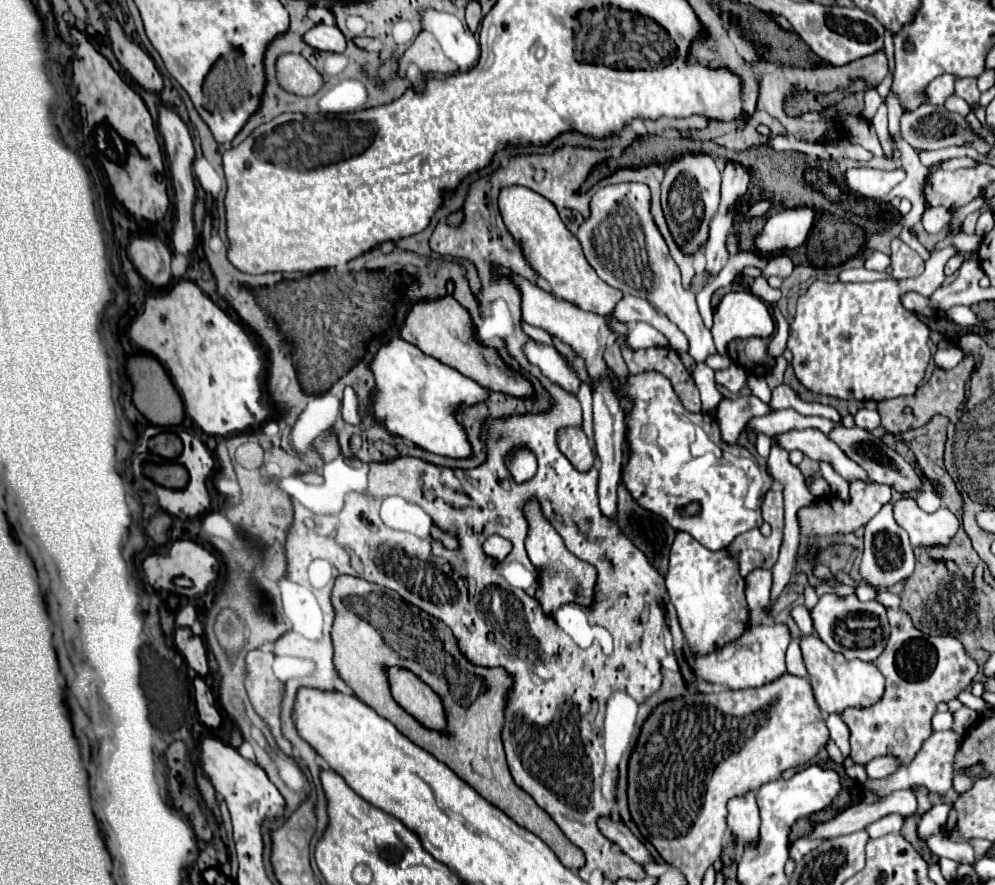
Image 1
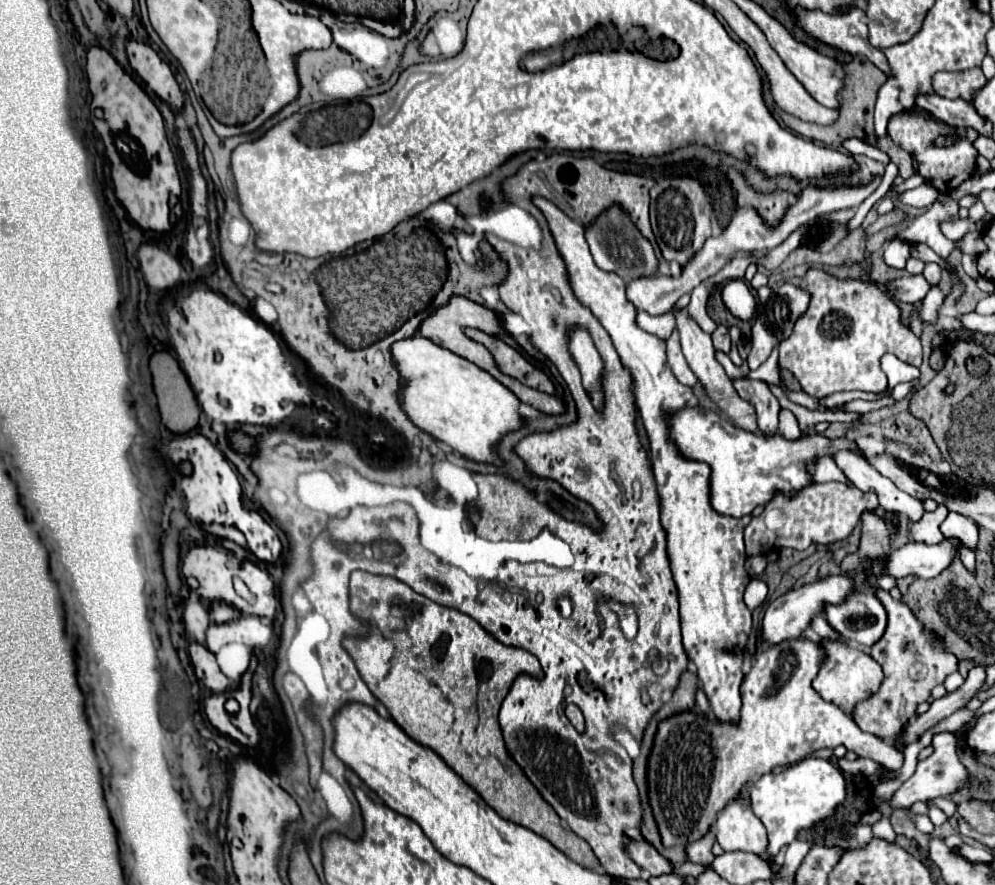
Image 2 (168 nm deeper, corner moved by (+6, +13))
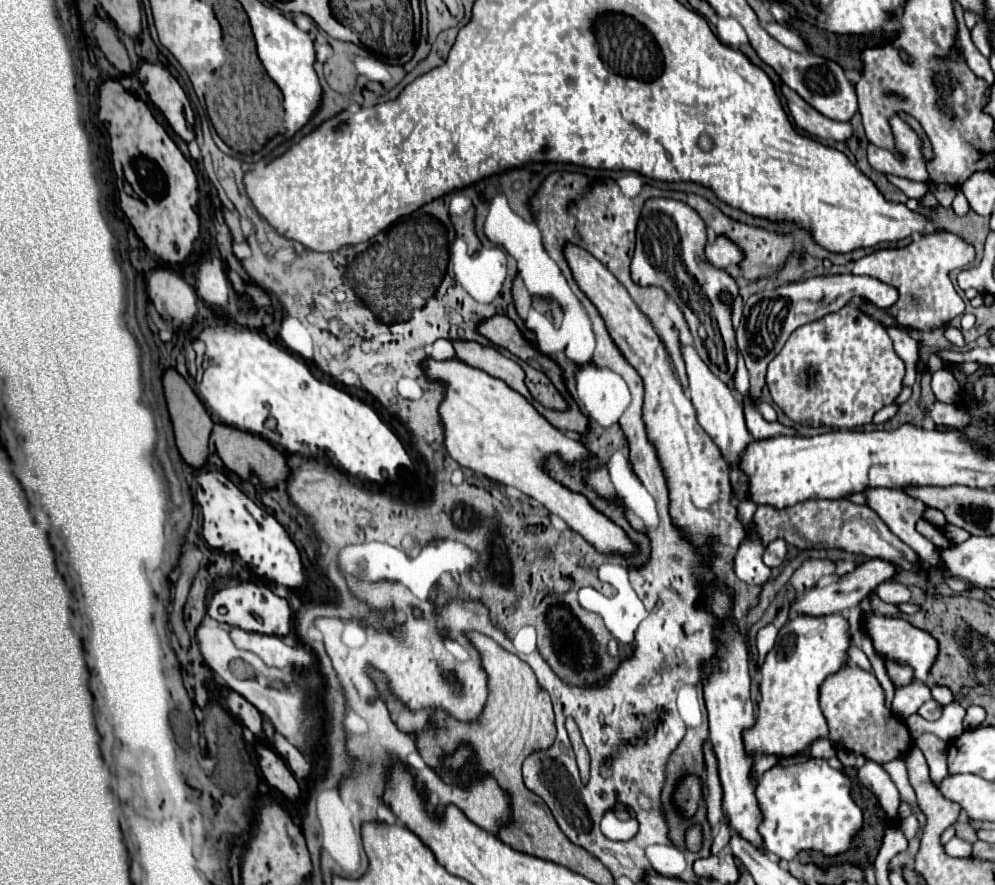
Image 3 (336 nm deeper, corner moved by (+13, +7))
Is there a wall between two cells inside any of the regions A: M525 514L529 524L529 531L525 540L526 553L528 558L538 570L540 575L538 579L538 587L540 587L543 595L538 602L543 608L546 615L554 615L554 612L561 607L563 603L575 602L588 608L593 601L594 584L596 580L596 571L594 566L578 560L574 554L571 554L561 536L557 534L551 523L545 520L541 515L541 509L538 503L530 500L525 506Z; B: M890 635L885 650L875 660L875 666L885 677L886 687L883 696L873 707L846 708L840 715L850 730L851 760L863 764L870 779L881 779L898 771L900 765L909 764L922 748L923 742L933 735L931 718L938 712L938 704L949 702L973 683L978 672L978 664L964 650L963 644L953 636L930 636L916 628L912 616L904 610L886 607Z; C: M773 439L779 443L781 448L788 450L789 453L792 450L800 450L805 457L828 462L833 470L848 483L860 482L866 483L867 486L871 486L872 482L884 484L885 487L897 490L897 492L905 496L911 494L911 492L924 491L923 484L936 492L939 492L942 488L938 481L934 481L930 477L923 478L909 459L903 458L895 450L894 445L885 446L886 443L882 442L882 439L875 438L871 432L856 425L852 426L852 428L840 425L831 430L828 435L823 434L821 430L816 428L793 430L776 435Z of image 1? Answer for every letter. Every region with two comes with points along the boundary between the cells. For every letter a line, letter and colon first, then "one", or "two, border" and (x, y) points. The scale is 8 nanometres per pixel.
A: one
B: two, border (900, 764), (899, 759), (888, 752), (885, 755), (873, 757), (864, 765)
C: two, border (827, 437), (855, 461), (872, 481)

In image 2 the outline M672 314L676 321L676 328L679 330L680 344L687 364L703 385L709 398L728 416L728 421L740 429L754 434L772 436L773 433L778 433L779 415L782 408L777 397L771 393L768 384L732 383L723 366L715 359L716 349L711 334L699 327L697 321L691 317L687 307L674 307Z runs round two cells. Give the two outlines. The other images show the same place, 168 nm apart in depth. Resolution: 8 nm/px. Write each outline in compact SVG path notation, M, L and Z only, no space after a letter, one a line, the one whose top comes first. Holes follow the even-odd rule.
M674 307L672 308L672 314L676 321L676 328L679 330L680 344L683 355L685 355L685 360L689 367L691 367L691 370L693 370L693 373L695 373L696 378L699 379L701 385L703 385L709 398L728 416L727 418L730 423L733 423L733 425L740 429L750 431L750 433L758 433L756 412L750 402L741 399L737 395L733 388L731 378L724 371L723 366L716 361L716 349L713 345L711 334L706 333L706 331L703 331L699 327L697 321L691 317L687 307Z
M732 383L741 399L750 402L756 412L758 433L772 436L779 432L779 415L782 408L779 400L770 391L767 383Z

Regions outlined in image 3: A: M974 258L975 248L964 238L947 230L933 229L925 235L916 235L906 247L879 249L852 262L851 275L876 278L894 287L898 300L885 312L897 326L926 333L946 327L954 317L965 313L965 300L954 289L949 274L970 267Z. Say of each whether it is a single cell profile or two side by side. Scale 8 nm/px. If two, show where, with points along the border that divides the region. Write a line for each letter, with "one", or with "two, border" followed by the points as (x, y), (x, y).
A: one

